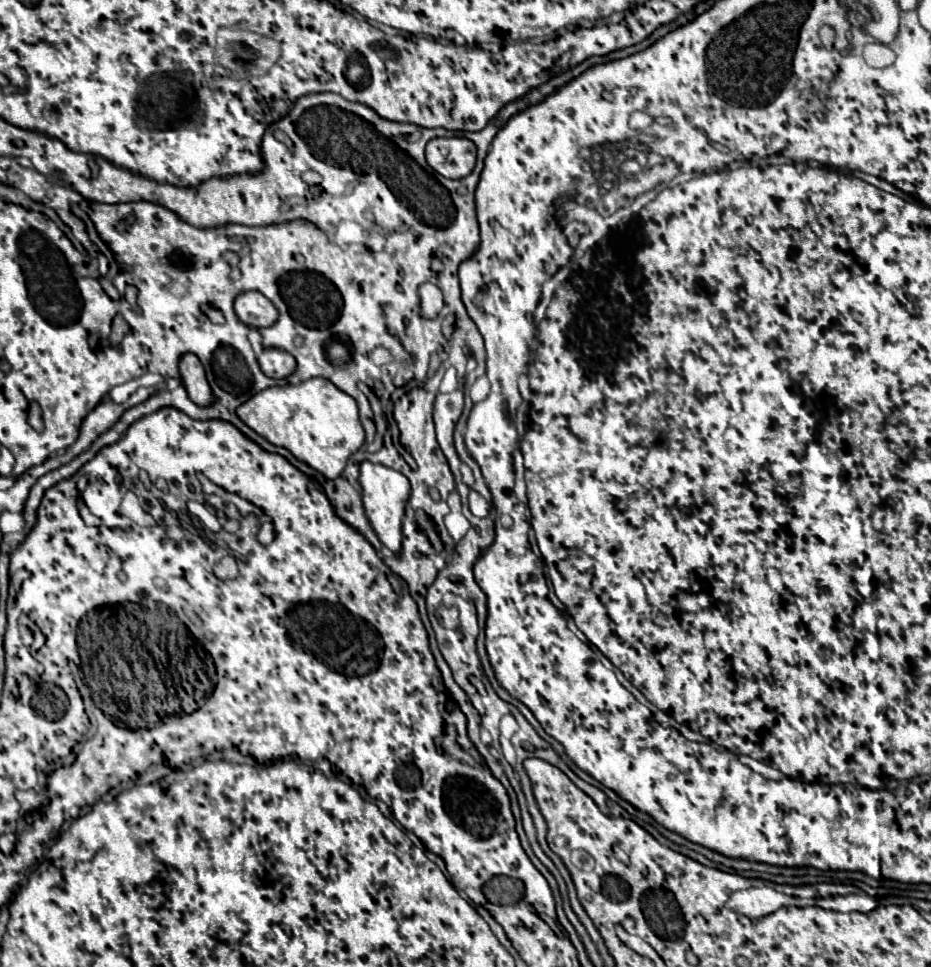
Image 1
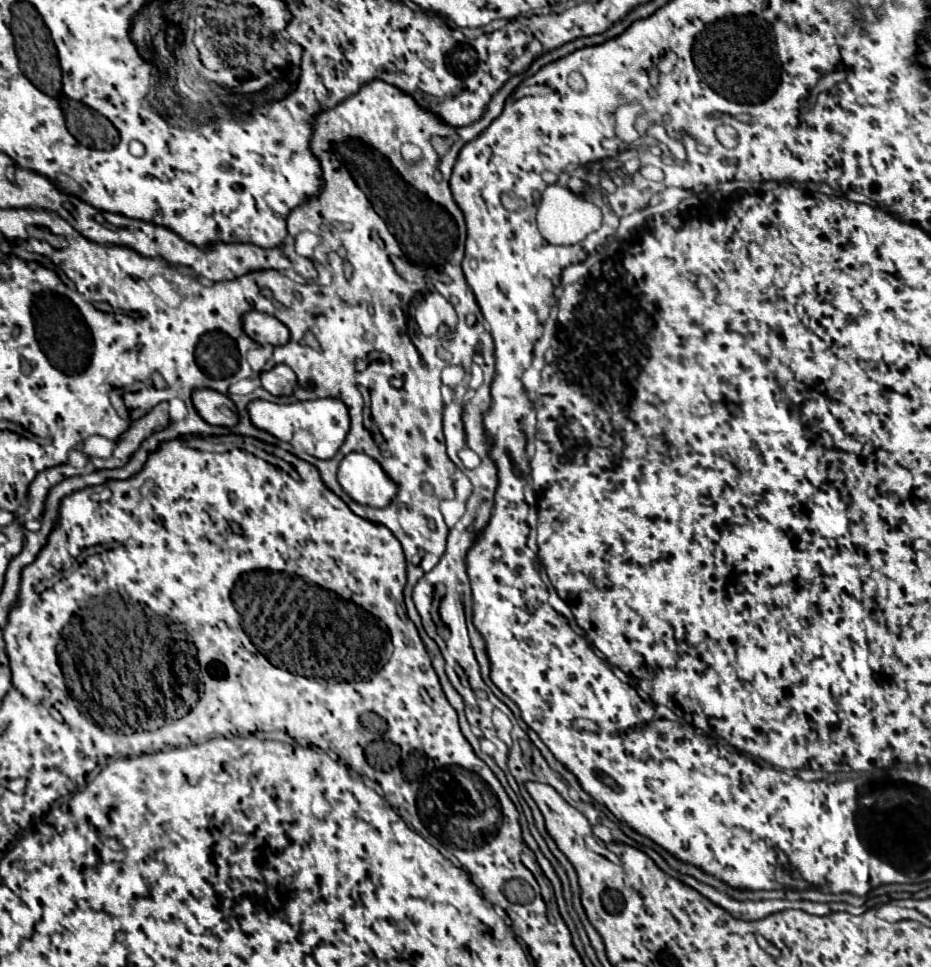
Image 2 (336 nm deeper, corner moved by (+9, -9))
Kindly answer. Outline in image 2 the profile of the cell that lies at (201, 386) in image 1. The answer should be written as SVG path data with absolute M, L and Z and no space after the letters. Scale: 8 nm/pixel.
M197 389L193 393L193 405L197 413L211 425L233 427L239 421L235 403L229 399L229 395L223 395L219 391Z

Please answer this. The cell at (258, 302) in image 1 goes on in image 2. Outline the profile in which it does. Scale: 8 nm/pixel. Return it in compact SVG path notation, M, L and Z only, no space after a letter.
M249 311L243 319L243 327L245 327L245 333L259 345L269 343L277 347L277 345L285 345L291 337L289 329L279 319L259 311Z

